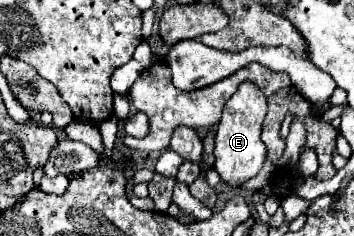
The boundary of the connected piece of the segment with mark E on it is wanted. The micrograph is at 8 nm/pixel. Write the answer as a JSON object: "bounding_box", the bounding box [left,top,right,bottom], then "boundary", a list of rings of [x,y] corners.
{"bounding_box":[214,82,268,188],"boundary":[[[242,82],[224,106],[224,112],[216,130],[214,156],[216,156],[216,172],[226,184],[234,188],[254,178],[262,170],[262,164],[266,160],[266,146],[260,140],[260,132],[262,132],[262,122],[266,112],[268,112],[266,96],[260,90],[256,90],[256,86],[250,82]]]}

